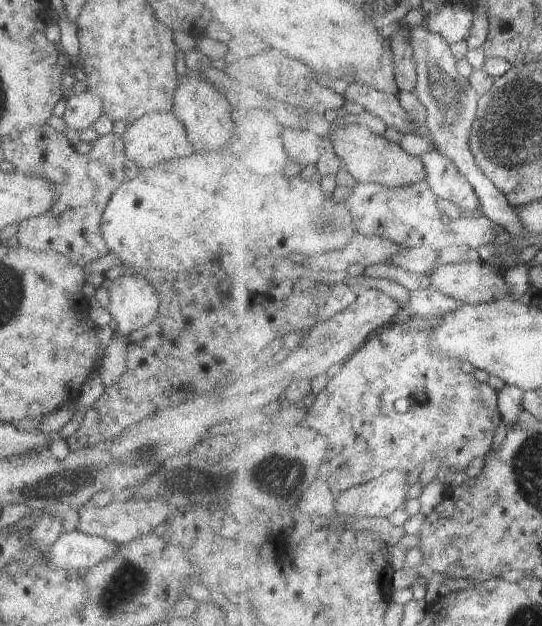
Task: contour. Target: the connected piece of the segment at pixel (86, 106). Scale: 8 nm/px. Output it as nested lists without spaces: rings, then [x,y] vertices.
[[[91,91],[66,100],[66,111],[62,117],[66,126],[78,132],[92,127],[103,116],[103,101]]]

